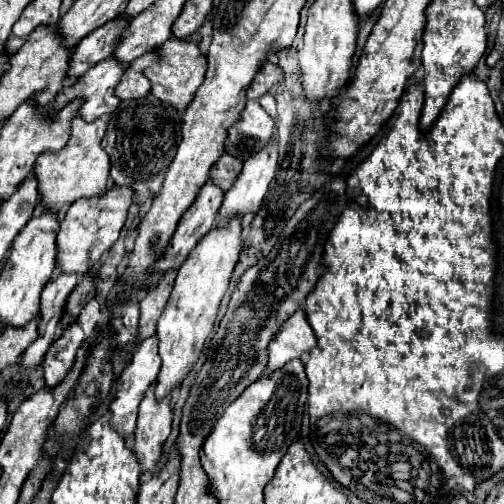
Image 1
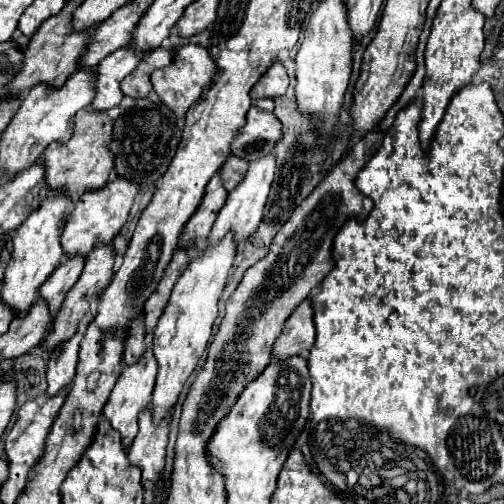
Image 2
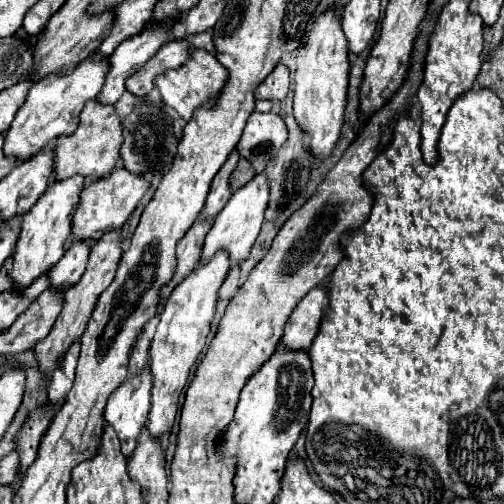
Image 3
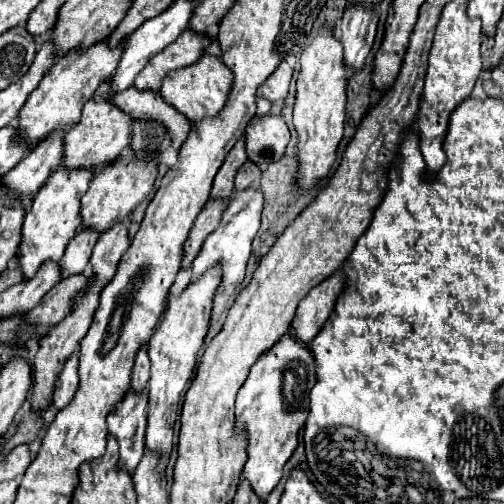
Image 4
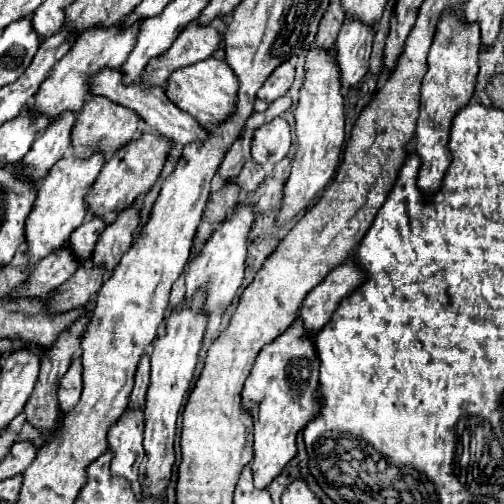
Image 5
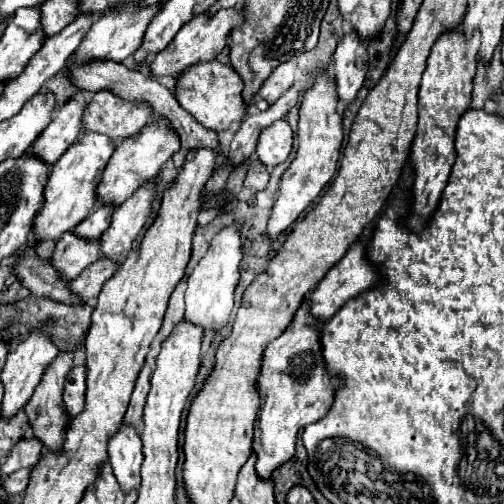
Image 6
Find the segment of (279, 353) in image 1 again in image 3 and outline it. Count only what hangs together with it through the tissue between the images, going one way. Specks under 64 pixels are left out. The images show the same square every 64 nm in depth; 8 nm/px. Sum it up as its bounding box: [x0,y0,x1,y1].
[282,284,328,350]

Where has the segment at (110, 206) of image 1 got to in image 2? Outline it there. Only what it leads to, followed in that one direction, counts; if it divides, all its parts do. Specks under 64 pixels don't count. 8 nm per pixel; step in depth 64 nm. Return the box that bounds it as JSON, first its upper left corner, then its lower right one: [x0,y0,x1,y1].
[60,176,142,256]

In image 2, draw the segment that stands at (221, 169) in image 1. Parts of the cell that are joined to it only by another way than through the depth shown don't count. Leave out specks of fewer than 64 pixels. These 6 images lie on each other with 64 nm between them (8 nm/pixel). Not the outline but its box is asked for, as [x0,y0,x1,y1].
[222,156,248,192]

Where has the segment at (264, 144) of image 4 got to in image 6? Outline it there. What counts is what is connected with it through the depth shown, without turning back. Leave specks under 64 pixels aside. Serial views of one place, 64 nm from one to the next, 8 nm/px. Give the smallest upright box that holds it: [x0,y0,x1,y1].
[256,120,294,168]

